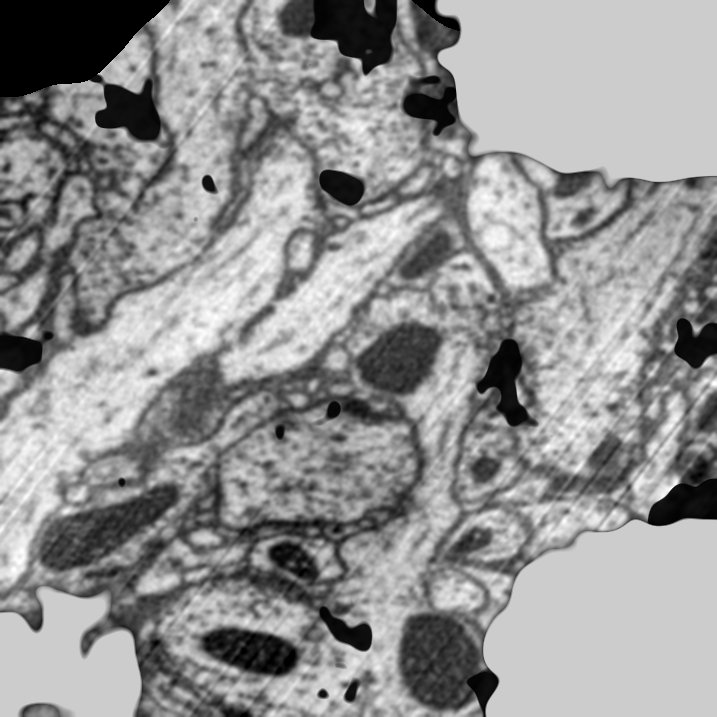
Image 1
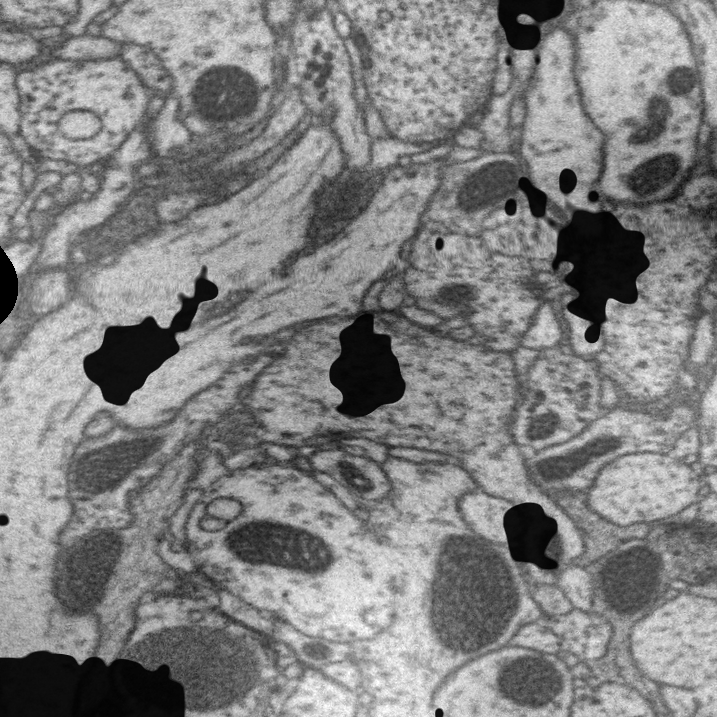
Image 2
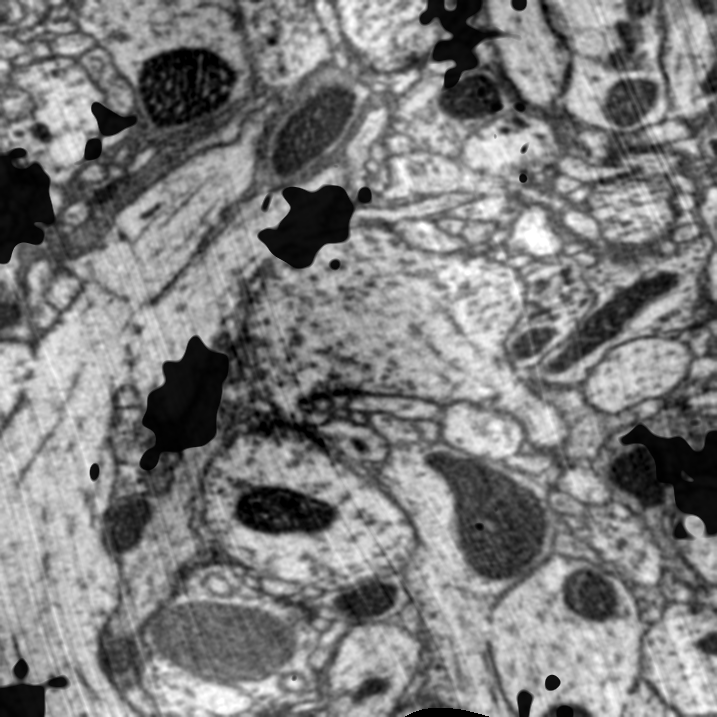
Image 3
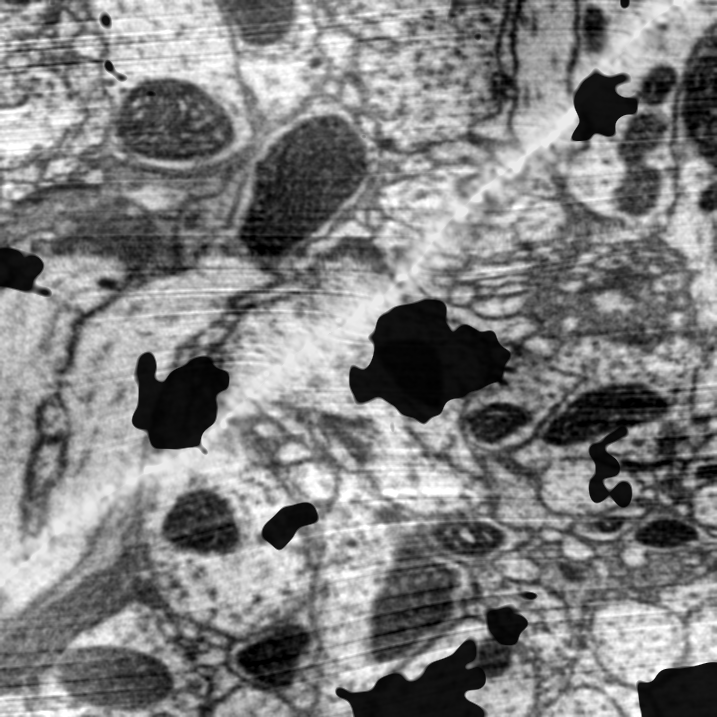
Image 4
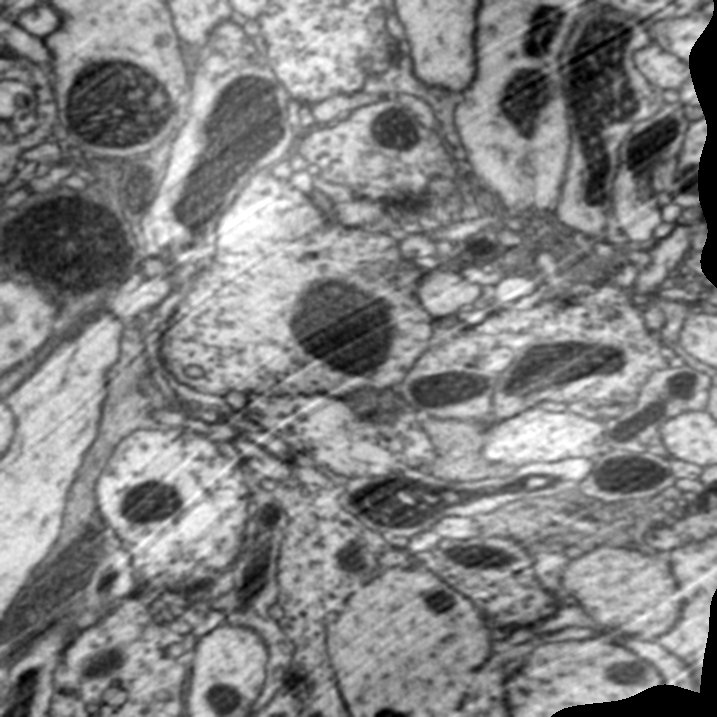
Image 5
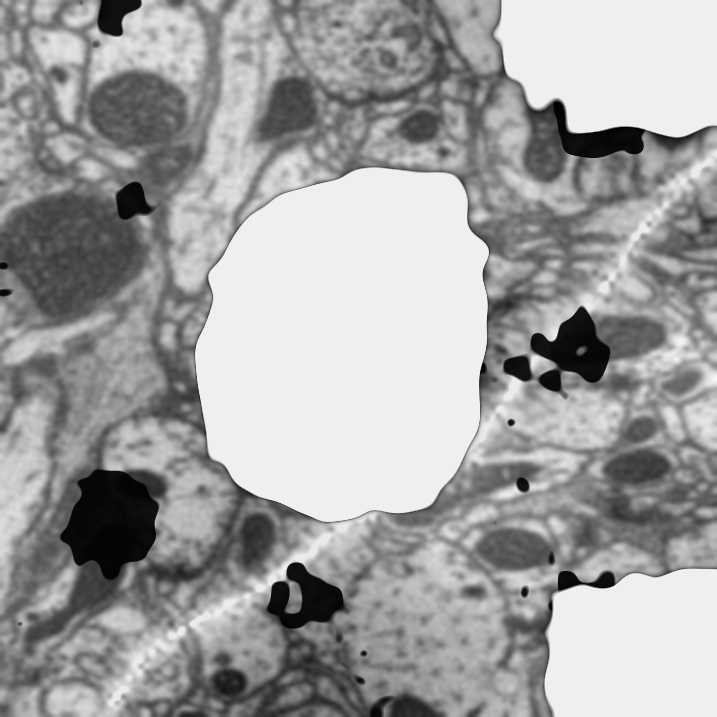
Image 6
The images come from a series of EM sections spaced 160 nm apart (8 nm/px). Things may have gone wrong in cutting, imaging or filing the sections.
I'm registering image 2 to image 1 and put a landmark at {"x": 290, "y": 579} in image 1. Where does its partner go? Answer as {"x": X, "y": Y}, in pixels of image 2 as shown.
{"x": 337, "y": 484}

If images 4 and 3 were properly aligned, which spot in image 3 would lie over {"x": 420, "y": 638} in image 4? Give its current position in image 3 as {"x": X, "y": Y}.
{"x": 508, "y": 562}

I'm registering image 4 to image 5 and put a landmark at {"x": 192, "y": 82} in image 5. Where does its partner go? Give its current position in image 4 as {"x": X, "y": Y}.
{"x": 263, "y": 119}

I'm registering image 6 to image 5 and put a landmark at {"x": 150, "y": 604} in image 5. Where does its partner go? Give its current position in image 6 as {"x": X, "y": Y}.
{"x": 144, "y": 590}

